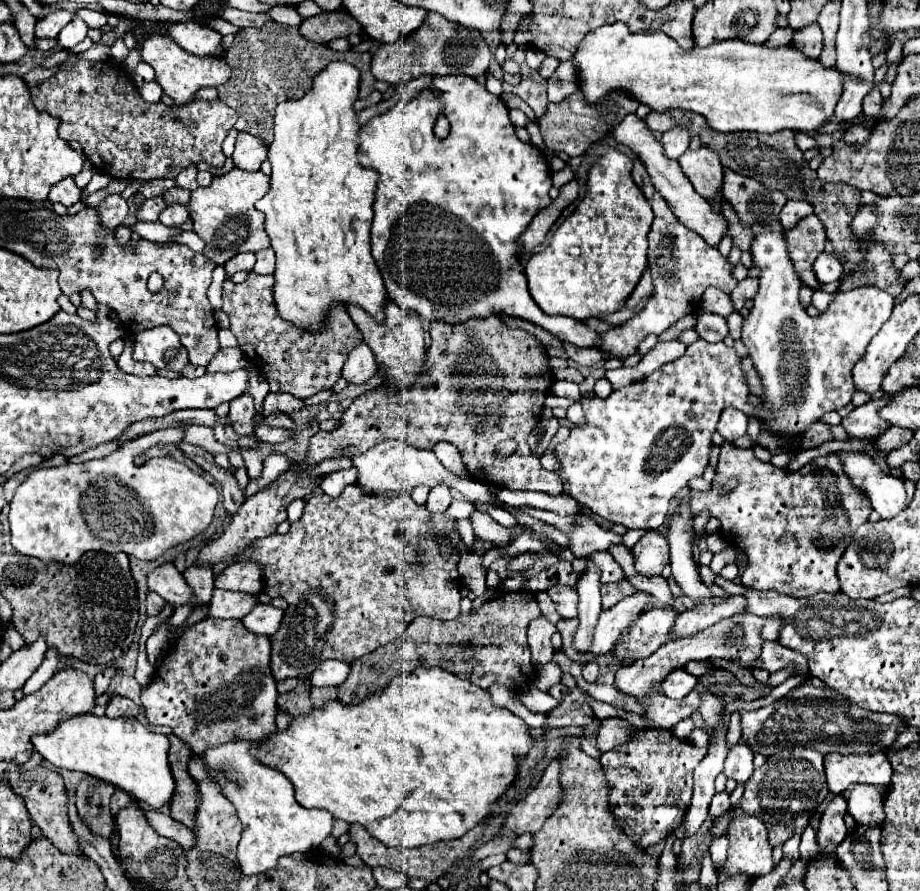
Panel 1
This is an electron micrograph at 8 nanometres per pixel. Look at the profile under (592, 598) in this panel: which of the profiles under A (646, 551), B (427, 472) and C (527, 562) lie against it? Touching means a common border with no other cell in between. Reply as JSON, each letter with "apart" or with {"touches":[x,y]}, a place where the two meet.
{"A":"apart","B":"apart","C":"apart"}

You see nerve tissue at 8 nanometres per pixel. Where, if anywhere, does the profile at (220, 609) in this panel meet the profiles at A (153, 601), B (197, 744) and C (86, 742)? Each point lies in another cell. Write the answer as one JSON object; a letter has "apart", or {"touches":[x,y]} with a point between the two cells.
{"A":"apart","B":{"touches":[223,618]},"C":"apart"}

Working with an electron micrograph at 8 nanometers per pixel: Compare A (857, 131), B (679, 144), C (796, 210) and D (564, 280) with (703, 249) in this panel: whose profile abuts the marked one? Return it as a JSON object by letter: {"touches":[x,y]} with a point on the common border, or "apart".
{"A":"apart","B":"apart","C":"apart","D":{"touches":[651,209]}}

